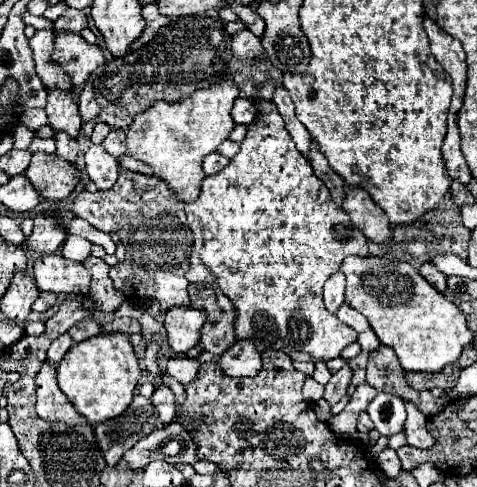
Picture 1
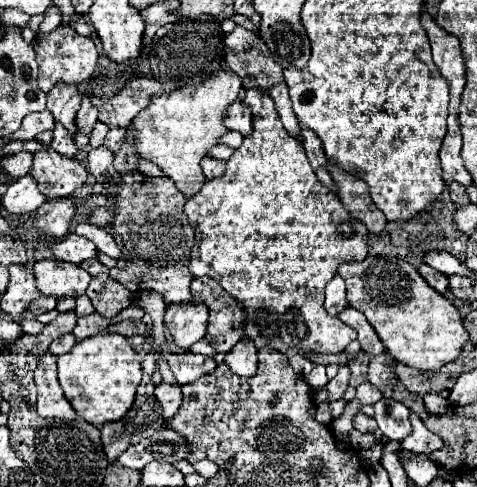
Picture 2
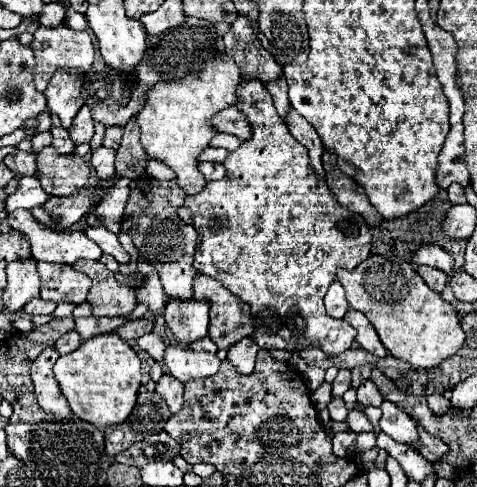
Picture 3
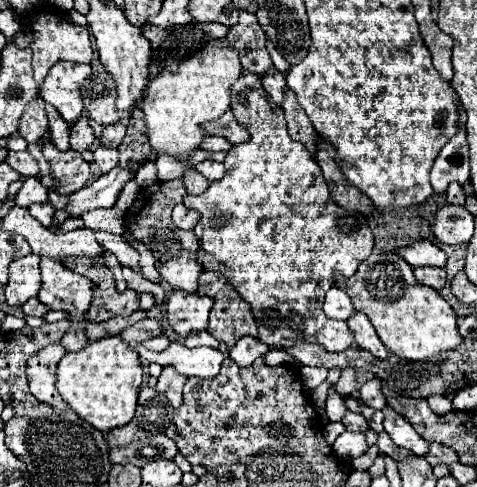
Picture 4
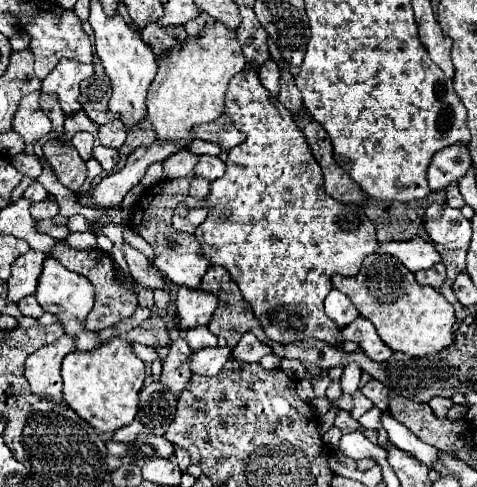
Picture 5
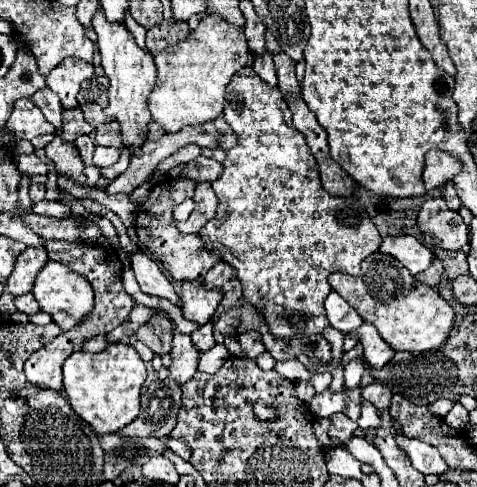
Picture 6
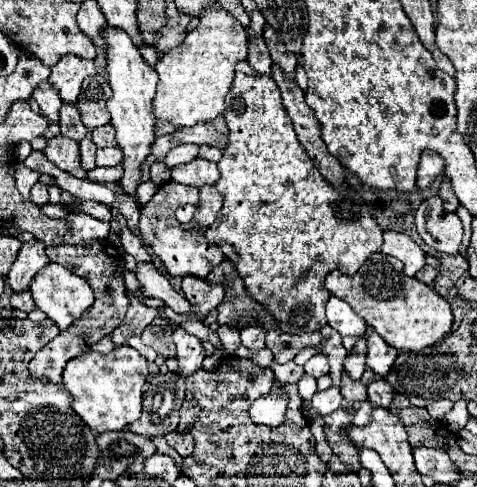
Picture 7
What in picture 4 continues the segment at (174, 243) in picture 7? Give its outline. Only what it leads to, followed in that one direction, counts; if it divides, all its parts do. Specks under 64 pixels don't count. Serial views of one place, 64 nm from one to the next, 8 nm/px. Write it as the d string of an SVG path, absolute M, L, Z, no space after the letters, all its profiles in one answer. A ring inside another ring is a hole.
M168 180L168 182L156 182L150 188L142 188L138 192L136 202L126 212L126 228L132 232L138 240L150 242L158 272L162 280L172 286L174 290L186 290L196 292L198 290L198 276L202 274L202 264L198 262L198 238L194 232L184 232L174 226L170 214L172 208L182 202L186 196L186 188L182 180Z

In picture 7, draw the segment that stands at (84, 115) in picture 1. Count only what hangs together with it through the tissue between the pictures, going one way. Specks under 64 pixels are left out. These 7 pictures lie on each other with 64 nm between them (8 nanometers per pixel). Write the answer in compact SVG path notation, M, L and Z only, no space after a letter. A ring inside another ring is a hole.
M90 138L80 140L80 152L82 152L82 168L84 170L96 168L96 164L94 164L94 160L96 160L96 144Z

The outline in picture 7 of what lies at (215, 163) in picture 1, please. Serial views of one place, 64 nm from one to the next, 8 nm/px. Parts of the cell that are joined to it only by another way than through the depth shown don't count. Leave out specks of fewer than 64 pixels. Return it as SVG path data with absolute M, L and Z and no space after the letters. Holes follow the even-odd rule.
M194 158L188 164L180 164L172 168L172 180L188 186L202 188L206 184L216 184L220 178L216 162L204 160L204 158Z

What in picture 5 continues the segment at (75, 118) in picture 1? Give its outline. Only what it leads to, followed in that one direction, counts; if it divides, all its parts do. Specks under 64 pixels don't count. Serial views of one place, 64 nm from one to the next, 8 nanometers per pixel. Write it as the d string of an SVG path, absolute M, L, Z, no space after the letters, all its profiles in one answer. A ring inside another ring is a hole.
M60 60L56 68L42 80L42 92L54 94L66 116L72 116L82 106L78 102L80 82L94 74L92 64L82 64L76 60Z

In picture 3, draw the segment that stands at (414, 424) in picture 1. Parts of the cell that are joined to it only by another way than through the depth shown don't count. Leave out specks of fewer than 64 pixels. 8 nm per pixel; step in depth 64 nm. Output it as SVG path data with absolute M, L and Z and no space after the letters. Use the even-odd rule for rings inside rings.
M418 428L418 434L420 434L420 442L422 442L422 448L418 450L428 462L438 462L444 454L448 454L448 446L444 442L440 442L438 438L434 436L428 436L422 428Z

